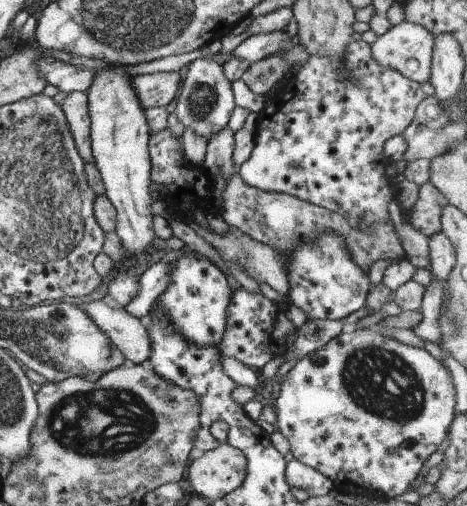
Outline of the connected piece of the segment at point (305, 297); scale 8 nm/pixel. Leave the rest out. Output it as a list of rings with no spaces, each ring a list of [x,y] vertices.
[[[335,233],[319,235],[317,240],[310,245],[303,241],[297,243],[289,258],[286,268],[287,282],[289,283],[287,297],[290,305],[302,310],[307,320],[340,320],[364,306],[364,300],[369,292],[369,278],[350,261],[345,245]]]

